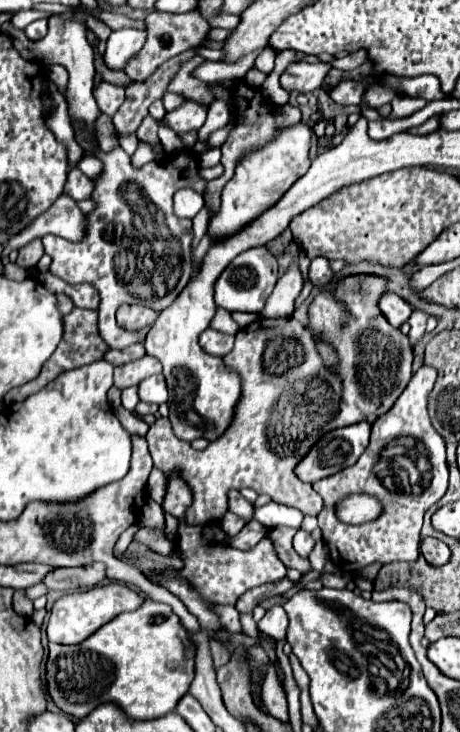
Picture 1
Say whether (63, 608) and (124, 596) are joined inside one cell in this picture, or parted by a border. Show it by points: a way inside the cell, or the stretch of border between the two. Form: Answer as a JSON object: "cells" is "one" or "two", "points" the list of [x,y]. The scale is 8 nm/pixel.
{"cells":"one","points":[[71,601]]}

